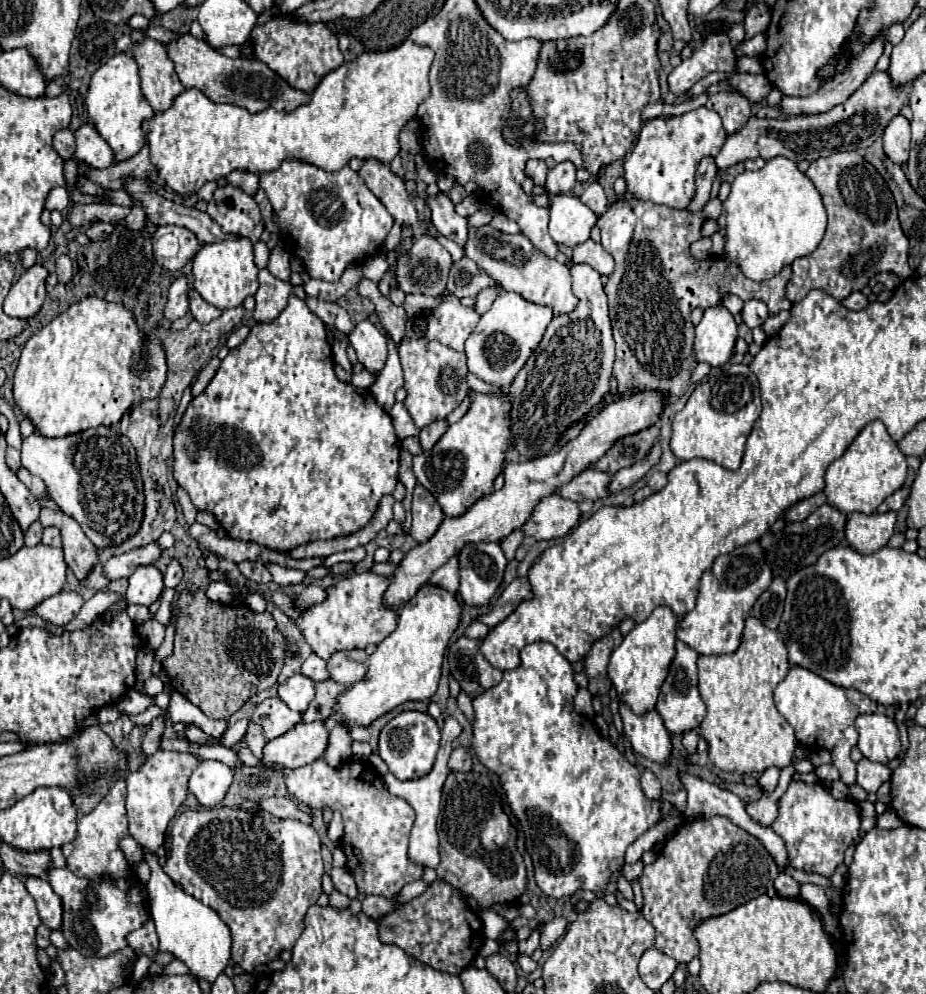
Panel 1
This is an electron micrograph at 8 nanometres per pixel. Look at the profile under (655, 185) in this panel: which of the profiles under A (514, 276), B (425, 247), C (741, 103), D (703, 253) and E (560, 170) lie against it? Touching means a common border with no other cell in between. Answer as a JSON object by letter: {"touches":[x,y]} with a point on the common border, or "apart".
{"A":"apart","B":"apart","C":{"touches":[720,117]},"D":"apart","E":"apart"}

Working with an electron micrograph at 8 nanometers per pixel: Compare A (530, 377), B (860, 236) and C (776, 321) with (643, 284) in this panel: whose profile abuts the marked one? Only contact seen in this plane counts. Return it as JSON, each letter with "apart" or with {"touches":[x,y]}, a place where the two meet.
{"A":{"touches":[611,329]},"B":{"touches":[786,284]},"C":{"touches":[779,312]}}

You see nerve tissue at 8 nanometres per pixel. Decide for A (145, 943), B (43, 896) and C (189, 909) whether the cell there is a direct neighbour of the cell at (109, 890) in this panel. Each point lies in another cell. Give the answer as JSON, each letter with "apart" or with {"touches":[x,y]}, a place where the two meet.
{"A":{"touches":[134,929]},"B":{"touches":[60,901]},"C":{"touches":[146,899]}}

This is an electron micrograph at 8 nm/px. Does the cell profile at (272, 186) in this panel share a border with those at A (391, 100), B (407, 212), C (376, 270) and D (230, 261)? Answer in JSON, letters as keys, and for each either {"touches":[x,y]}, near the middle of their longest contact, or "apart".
{"A":{"touches":[306,163]},"B":{"touches":[376,196]},"C":{"touches":[372,256]},"D":"apart"}

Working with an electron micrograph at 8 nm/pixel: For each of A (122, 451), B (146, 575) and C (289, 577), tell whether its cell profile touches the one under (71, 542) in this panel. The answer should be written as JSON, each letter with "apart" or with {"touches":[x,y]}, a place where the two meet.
{"A":{"touches":[80,527]},"B":"apart","C":"apart"}

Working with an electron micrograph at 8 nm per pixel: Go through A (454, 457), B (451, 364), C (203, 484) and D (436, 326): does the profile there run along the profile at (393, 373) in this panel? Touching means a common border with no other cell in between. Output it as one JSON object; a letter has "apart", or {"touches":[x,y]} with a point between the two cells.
{"A":"apart","B":{"touches":[400,365]},"C":{"touches":[378,403]},"D":"apart"}

